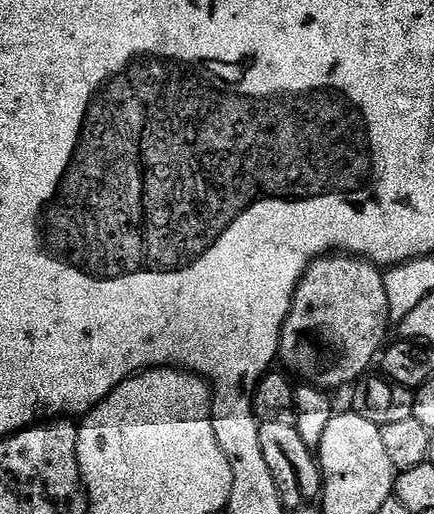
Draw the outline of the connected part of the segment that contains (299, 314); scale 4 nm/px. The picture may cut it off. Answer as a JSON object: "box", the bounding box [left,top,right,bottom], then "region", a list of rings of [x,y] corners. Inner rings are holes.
{"box":[278,254,391,390],"region":[[[327,254],[314,261],[307,270],[294,295],[294,305],[290,315],[282,325],[282,339],[278,341],[279,361],[283,360],[295,377],[303,376],[305,383],[312,388],[331,390],[353,385],[367,375],[370,363],[375,363],[383,347],[382,335],[386,324],[391,323],[388,310],[388,294],[384,290],[383,273],[365,259],[349,254]]]}

